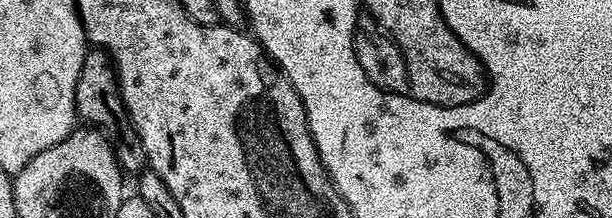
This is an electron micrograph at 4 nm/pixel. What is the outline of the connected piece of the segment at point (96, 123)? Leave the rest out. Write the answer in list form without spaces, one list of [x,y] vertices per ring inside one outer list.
[[[86,49],[83,68],[79,68],[79,80],[75,84],[75,108],[82,123],[88,124],[94,130],[100,130],[113,143],[117,163],[126,175],[136,176],[146,169],[143,144],[131,124],[129,113],[125,110],[121,89],[117,83],[117,71],[113,69],[113,62],[105,51]]]

